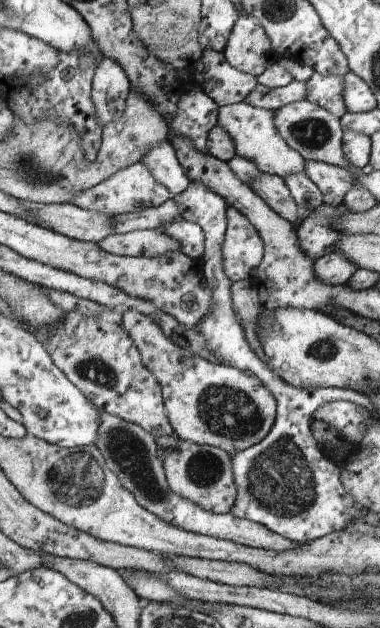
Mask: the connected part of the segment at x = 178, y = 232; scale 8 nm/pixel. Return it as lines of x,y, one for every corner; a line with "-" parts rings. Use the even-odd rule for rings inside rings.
180,217
158,227
156,231
176,239
180,243
180,250
192,259
202,257
206,240
203,229
197,223
186,221

